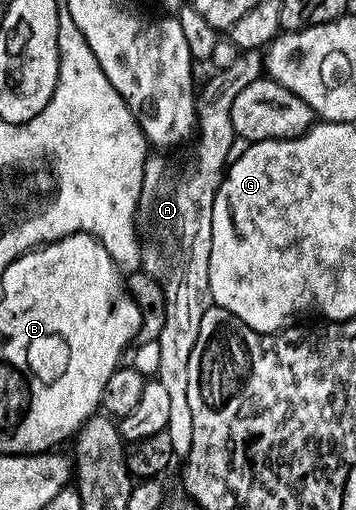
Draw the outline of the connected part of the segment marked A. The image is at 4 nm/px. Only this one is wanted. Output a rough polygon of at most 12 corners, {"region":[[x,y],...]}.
{"region":[[246,50],[196,92],[194,157],[146,157],[141,271],[164,290],[156,379],[175,457],[192,446],[188,358],[212,307],[212,202]]}

